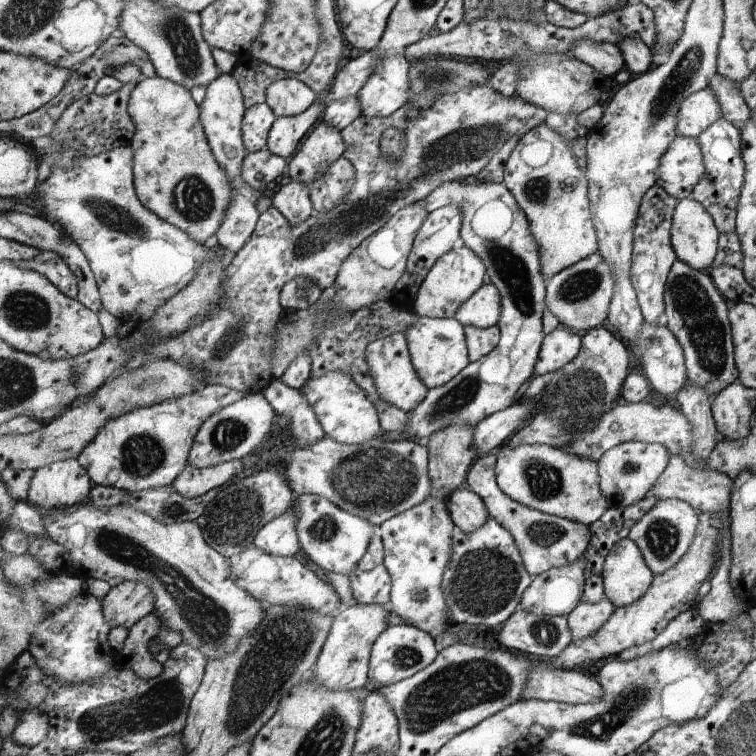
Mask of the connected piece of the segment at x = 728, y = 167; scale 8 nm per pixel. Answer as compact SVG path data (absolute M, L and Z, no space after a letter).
M723 117L699 137L706 158L707 174L695 186L692 198L698 200L714 216L721 234L734 232L737 201L745 180L745 165L741 160L741 140L738 128Z

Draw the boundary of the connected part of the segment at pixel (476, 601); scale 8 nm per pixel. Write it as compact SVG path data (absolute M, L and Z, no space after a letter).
M490 516L483 528L471 534L465 534L456 526L454 542L451 566L443 577L453 621L497 630L521 608L523 594L533 582L515 537Z

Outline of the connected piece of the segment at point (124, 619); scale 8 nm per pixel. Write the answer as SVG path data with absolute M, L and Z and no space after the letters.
M124 582L112 587L102 599L104 615L112 627L133 628L142 618L154 612L153 590L143 582Z

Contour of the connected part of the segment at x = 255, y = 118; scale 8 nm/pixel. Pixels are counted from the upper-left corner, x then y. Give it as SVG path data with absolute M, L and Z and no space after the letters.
M266 102L246 109L243 119L243 140L249 152L257 152L268 146L268 136L277 119L274 109Z

